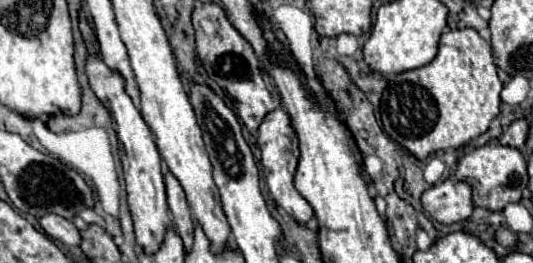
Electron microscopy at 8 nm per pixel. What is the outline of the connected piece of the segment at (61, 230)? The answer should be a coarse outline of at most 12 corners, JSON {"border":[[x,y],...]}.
{"border":[[46,213],[40,229],[54,241],[78,245],[72,221]]}

